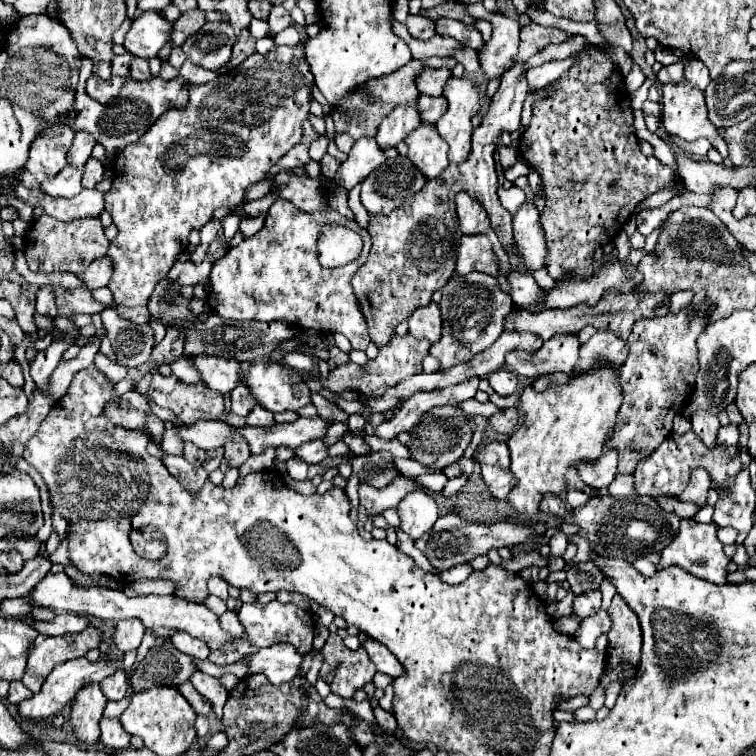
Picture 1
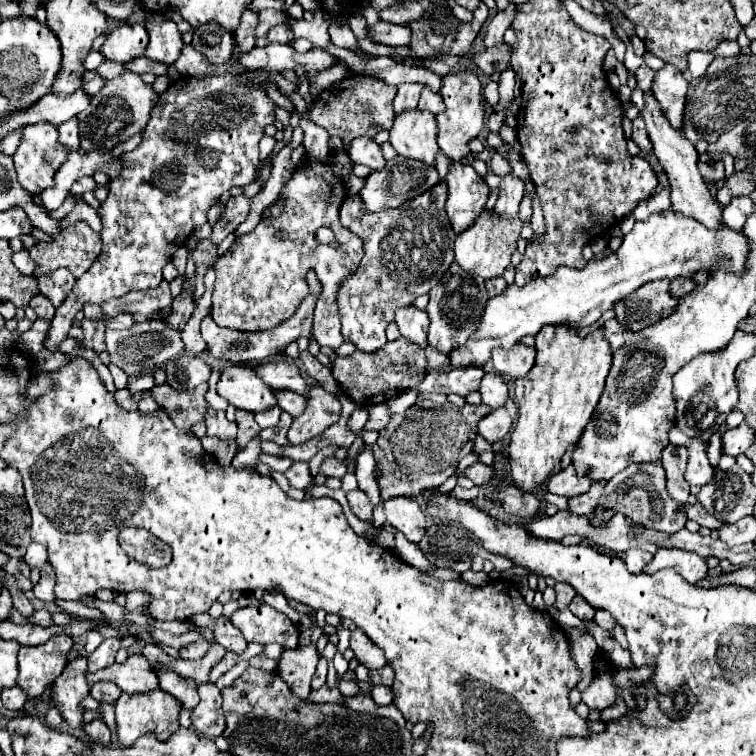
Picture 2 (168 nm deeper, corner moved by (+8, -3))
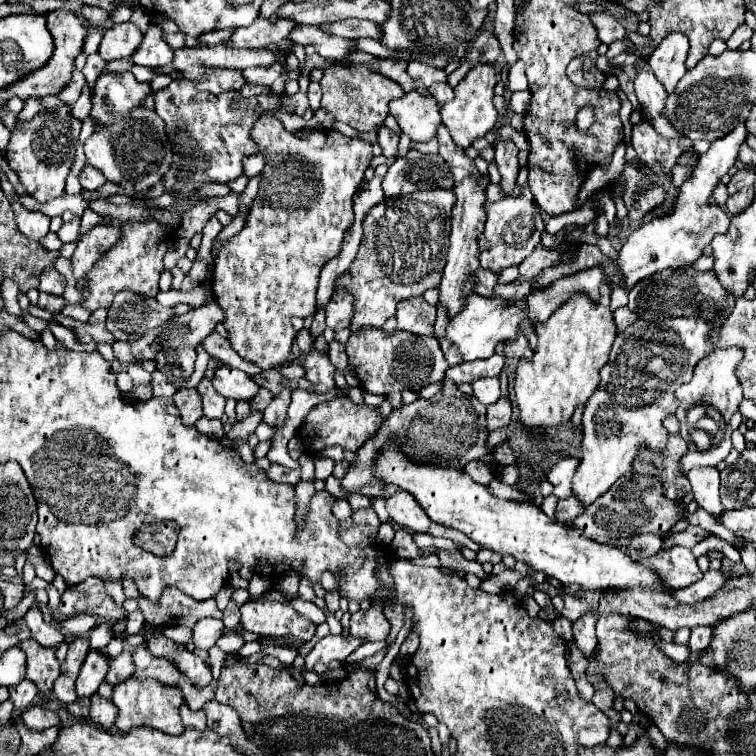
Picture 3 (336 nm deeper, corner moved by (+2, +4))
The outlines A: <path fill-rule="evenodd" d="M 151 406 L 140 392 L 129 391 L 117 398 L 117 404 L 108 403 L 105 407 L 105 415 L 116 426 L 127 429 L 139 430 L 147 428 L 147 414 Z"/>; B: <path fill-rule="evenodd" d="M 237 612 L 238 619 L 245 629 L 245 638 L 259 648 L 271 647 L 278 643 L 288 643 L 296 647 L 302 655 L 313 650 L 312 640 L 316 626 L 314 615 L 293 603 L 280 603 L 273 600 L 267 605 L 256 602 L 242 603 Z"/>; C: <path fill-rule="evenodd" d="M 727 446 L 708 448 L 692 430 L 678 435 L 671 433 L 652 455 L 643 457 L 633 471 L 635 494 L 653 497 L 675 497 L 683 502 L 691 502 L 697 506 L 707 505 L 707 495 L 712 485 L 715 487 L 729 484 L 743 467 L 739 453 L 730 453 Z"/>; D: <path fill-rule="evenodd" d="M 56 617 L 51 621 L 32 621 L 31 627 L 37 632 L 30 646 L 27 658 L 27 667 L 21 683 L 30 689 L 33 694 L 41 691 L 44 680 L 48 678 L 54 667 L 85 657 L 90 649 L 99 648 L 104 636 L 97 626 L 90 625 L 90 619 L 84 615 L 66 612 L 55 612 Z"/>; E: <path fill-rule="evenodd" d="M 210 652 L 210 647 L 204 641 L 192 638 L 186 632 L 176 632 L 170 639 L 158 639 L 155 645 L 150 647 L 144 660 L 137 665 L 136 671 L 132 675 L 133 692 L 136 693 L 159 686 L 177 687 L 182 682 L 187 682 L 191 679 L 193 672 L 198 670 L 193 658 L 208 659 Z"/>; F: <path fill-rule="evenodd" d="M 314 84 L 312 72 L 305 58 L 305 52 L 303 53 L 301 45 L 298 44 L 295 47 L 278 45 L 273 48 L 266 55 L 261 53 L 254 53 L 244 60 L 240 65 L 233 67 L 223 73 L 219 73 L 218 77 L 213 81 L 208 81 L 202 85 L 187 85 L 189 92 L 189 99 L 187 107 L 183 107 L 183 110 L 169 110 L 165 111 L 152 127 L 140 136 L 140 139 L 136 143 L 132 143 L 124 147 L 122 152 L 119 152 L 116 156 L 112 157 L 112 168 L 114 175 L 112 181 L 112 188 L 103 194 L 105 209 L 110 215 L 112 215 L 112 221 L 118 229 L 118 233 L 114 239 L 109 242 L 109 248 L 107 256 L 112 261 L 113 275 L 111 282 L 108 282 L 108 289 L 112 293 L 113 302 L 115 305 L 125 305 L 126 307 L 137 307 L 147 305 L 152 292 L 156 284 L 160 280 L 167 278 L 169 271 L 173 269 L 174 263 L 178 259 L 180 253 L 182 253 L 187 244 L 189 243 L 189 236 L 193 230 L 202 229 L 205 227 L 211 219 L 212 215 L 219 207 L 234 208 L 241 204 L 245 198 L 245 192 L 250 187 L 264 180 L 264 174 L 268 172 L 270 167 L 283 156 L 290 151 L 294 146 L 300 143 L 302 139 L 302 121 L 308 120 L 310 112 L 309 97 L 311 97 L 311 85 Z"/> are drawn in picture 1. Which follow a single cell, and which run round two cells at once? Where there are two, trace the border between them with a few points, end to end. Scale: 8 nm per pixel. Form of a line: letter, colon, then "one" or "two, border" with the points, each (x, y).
A: one
B: one
C: two, border (712, 484), (708, 473), (702, 467), (696, 468), (689, 475), (679, 498)
D: two, border (90, 625), (78, 632), (58, 636), (37, 634)
E: two, border (171, 638), (171, 643), (178, 650), (192, 658)
F: one

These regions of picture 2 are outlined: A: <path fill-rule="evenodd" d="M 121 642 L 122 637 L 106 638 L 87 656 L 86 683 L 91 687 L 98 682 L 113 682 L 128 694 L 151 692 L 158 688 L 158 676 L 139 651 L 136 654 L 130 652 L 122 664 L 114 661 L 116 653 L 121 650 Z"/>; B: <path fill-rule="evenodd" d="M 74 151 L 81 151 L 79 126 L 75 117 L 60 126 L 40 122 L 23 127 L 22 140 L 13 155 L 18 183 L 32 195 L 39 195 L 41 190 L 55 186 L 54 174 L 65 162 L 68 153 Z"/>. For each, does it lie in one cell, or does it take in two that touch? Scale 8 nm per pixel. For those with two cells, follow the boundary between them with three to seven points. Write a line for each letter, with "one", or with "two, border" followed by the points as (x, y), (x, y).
A: two, border (115, 661), (100, 669), (87, 671)
B: two, border (57, 126), (57, 141), (68, 152)

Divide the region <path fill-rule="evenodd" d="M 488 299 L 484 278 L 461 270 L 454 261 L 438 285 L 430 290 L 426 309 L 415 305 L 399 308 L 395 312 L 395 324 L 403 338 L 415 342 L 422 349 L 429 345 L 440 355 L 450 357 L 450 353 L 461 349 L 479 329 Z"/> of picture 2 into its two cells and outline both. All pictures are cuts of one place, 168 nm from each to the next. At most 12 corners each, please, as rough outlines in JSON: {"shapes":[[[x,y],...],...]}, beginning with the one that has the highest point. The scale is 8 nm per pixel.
{"shapes":[[[454,261],[429,292],[430,348],[447,357],[479,329],[484,278]],[[415,305],[399,308],[400,335],[424,349],[429,345],[429,317]]]}

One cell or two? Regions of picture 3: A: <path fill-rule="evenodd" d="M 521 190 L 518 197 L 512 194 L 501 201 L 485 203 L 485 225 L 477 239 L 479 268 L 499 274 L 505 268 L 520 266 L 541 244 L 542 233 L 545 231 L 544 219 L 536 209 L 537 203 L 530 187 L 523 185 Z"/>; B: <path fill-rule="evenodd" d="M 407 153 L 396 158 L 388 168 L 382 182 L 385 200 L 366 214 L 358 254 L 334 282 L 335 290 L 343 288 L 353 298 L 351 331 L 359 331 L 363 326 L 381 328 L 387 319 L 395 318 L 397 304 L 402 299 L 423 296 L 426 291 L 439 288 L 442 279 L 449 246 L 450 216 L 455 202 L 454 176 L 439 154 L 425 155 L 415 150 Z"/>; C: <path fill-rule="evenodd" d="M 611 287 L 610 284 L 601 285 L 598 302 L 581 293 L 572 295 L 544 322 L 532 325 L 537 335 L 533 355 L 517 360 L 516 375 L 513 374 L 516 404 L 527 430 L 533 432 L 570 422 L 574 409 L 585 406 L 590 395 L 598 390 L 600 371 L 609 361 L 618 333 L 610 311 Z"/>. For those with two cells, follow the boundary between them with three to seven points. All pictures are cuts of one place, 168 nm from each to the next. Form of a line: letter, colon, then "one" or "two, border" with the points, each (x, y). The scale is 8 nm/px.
A: one
B: two, border (452, 189), (429, 188), (415, 190), (392, 198), (385, 198)
C: one

